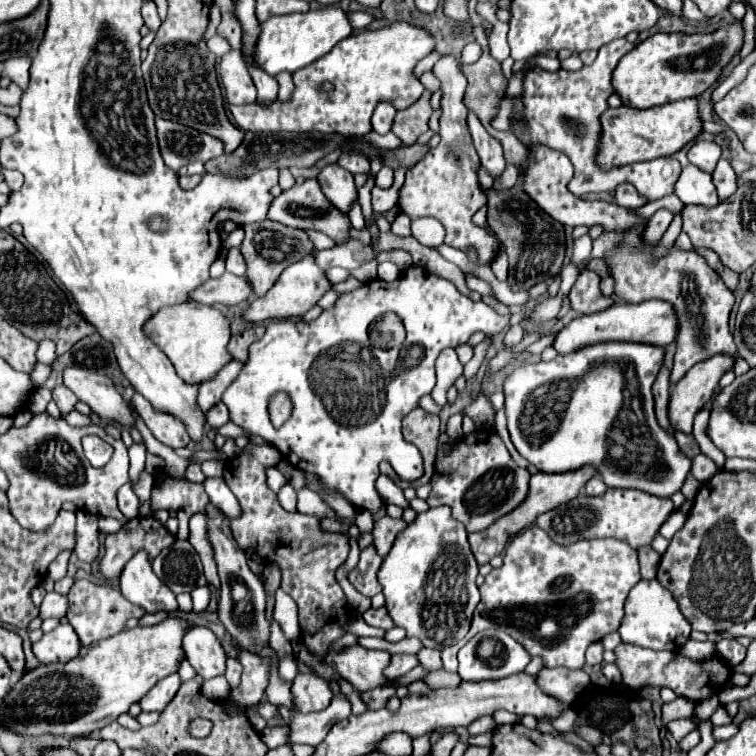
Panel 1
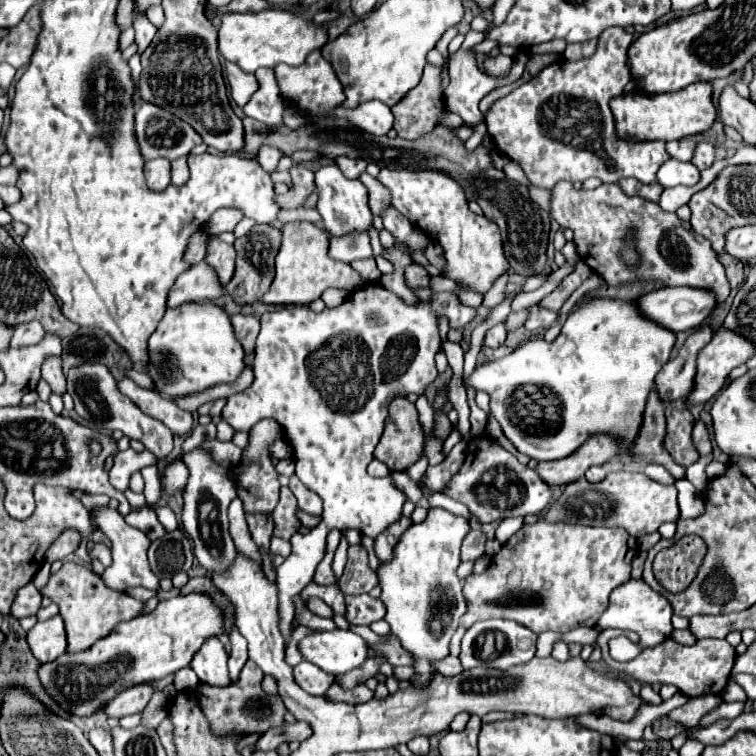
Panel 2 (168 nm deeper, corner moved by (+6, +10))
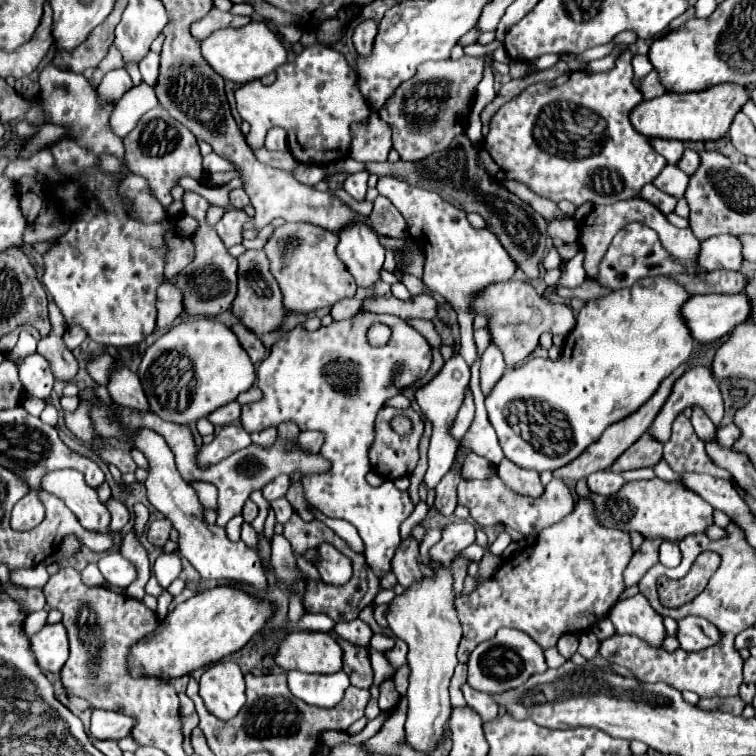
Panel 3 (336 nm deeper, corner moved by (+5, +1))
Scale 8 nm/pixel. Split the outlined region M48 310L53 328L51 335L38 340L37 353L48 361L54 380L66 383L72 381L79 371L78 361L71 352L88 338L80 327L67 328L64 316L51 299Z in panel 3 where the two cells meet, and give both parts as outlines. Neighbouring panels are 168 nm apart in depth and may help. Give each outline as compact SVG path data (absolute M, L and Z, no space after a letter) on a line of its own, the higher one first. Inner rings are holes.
M51 299L49 300L48 310L53 328L51 335L38 340L37 353L48 361L54 380L66 383L76 377L79 371L79 364L71 350L67 349L61 341L67 326L56 302Z
M74 326L67 328L66 332L62 335L61 341L65 347L74 351L77 347L81 347L81 344L87 340L87 334L80 327Z

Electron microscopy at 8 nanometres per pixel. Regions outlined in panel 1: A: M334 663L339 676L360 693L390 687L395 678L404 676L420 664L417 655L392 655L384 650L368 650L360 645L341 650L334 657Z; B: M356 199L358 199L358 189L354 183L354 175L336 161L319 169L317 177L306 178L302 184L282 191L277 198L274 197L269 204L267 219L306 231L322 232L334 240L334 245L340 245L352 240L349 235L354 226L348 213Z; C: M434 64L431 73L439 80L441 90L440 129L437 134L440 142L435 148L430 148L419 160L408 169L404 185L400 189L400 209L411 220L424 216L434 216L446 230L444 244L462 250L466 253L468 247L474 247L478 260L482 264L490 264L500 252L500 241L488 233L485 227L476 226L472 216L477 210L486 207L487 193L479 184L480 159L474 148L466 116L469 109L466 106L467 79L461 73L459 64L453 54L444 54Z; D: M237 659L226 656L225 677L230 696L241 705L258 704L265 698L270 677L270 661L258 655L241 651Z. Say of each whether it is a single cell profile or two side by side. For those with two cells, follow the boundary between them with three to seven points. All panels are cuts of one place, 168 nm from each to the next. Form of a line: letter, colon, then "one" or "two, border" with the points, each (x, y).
A: two, border (392, 655), (384, 669), (384, 673), (393, 679)
B: two, border (316, 177), (325, 197), (338, 210), (347, 214)
C: one
D: two, border (238, 658), (241, 666), (239, 682), (230, 691)

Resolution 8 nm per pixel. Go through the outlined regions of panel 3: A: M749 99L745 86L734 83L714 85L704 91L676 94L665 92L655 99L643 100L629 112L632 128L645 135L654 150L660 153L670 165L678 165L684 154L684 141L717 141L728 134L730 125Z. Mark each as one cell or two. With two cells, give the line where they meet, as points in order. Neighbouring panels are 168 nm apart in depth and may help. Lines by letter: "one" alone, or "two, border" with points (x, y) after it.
A: two, border (649, 139), (652, 137), (670, 138), (682, 142)

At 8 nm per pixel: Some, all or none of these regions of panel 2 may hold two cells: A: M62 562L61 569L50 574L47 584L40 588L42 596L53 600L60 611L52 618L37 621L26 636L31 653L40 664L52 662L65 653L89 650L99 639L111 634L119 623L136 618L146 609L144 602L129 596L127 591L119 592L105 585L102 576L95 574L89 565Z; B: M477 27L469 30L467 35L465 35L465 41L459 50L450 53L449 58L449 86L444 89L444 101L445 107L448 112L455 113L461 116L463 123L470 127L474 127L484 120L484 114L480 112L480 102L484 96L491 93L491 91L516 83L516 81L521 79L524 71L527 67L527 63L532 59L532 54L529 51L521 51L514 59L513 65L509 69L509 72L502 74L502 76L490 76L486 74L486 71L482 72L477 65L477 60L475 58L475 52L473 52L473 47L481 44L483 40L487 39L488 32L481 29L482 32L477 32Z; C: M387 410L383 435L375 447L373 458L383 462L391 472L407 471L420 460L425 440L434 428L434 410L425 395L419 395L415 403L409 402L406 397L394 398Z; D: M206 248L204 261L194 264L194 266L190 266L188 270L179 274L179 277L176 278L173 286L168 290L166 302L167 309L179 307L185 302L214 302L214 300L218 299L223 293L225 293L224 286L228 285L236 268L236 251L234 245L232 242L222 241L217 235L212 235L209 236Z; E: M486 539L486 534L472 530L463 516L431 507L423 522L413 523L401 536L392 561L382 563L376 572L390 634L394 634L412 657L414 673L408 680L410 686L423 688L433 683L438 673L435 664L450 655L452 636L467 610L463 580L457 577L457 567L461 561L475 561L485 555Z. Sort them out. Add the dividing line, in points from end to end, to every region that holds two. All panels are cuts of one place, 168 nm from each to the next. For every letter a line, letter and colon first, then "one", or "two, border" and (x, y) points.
A: two, border (58, 615), (62, 619), (64, 626), (67, 643), (66, 652)
B: one
C: two, border (414, 403), (418, 421), (425, 439)
D: two, border (203, 261), (215, 272), (223, 286)
E: two, border (471, 529), (461, 542), (459, 557), (462, 560)

